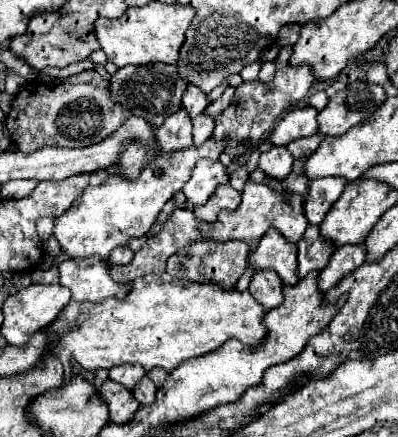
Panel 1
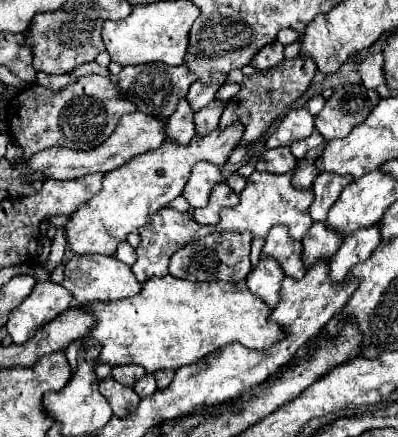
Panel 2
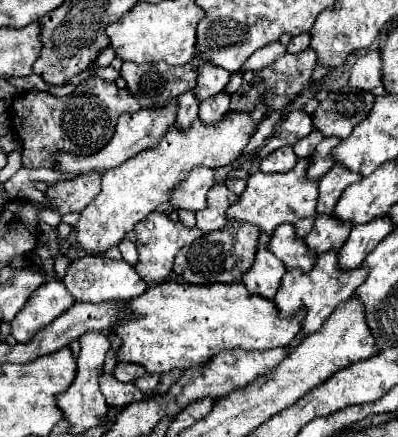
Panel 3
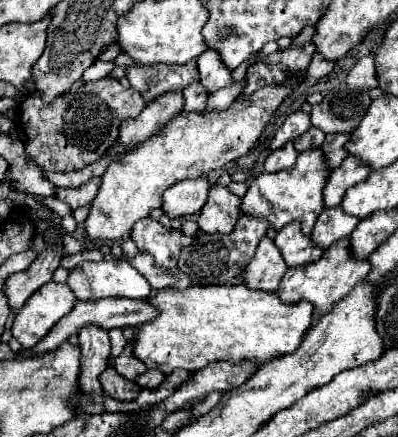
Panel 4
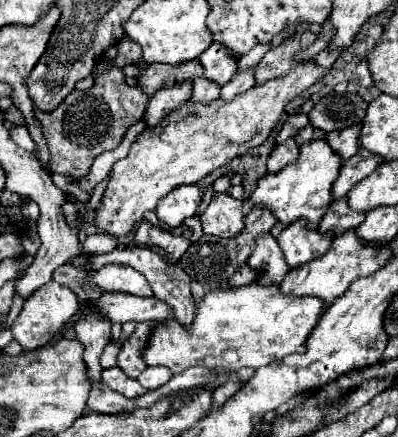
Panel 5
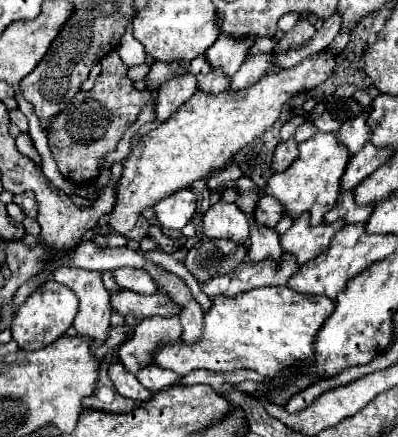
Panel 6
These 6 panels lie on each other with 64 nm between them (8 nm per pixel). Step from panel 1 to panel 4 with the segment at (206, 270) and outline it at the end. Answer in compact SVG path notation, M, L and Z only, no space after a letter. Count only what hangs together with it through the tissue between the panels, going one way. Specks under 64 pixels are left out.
M242 216L232 234L204 234L198 232L188 248L182 250L178 268L190 276L196 286L214 286L214 284L234 284L236 276L244 272L248 262L254 256L254 250L260 238L266 234L268 224L264 220L256 220L254 216Z

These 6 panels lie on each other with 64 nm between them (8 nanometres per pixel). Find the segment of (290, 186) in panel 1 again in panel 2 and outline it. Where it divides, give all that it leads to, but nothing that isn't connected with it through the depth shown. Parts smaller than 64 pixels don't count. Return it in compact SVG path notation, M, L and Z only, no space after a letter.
M320 144L320 148L312 148L312 152L306 154L304 160L298 162L296 166L296 174L292 178L292 184L298 188L310 188L314 178L318 176L316 172L316 156L320 156L320 152L324 150L324 144Z

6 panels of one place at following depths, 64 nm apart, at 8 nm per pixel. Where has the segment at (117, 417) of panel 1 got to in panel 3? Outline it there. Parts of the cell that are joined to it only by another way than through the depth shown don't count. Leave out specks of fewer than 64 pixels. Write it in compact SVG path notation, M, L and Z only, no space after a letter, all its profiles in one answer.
M112 374L100 376L100 390L106 396L108 406L116 406L116 408L142 400L142 392L140 388L136 388L136 384L124 384L116 380Z

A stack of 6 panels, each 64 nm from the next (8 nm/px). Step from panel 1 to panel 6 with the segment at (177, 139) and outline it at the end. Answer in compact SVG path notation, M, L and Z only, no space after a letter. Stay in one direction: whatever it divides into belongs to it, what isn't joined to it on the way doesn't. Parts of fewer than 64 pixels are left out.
M212 70L204 76L200 74L196 78L198 78L198 90L210 92L210 94L218 94L224 88L228 88L228 80L230 80L230 76L224 76L224 72L216 72L216 70Z

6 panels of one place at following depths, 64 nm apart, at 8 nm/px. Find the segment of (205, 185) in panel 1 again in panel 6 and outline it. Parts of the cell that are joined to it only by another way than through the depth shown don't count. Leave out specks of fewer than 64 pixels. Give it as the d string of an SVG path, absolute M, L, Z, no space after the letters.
M184 188L180 192L174 192L172 196L166 196L164 200L156 202L154 214L160 220L164 228L170 230L182 230L196 212L196 196L190 188Z

